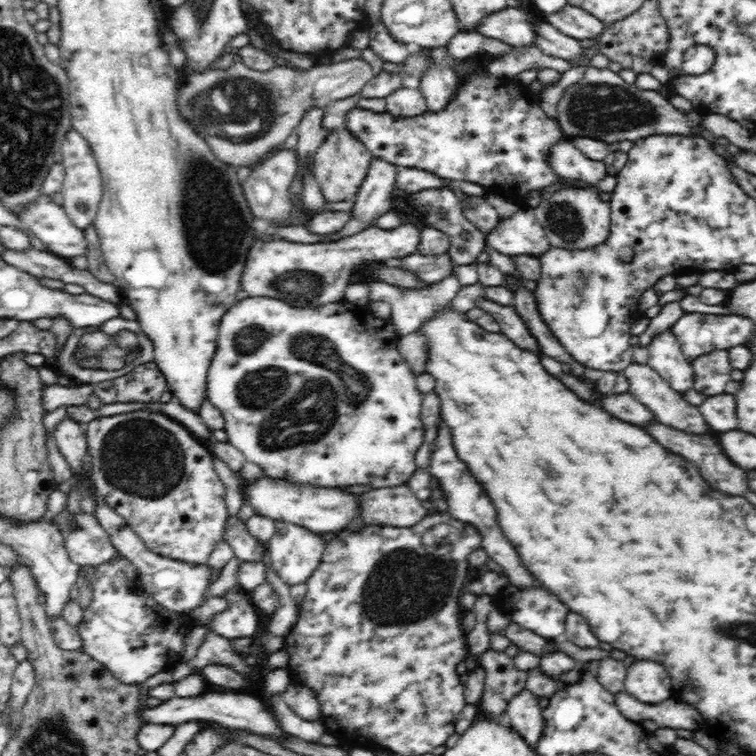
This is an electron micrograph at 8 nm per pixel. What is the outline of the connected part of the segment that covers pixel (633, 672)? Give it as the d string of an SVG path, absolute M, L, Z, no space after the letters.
M634 660L628 664L624 691L646 704L660 704L670 698L670 676L658 662Z

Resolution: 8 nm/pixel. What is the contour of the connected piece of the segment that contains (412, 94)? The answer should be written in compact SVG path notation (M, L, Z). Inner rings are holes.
M406 84L386 96L386 109L396 117L414 117L427 112L427 102L417 85Z

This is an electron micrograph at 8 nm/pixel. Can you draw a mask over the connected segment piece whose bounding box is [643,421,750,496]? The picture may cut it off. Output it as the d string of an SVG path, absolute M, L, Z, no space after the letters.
M652 421L648 426L643 427L652 438L656 438L664 448L688 458L690 462L696 464L696 468L700 470L700 474L706 478L706 482L712 488L725 492L727 495L743 496L750 489L747 470L734 465L728 457L724 456L722 446L719 445L718 438L713 434L690 434L683 430L670 428L660 424L659 421Z

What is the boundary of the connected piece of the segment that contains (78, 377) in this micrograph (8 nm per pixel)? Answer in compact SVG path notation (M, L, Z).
M118 317L111 318L98 329L78 328L69 336L63 350L56 353L56 358L50 359L50 365L56 372L84 385L121 378L136 366L155 362L153 344L139 327L137 321Z

